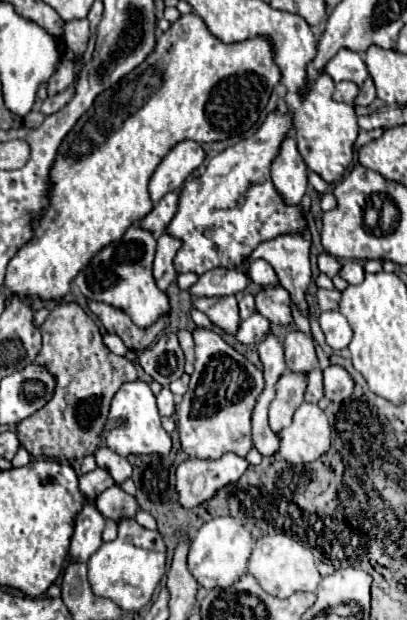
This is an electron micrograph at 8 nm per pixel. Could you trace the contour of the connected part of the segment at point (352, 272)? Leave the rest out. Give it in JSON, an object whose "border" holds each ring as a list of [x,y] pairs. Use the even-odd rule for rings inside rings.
{"border":[[[346,260],[342,262],[342,278],[346,278],[350,284],[362,284],[364,282],[364,266],[356,260]]]}

